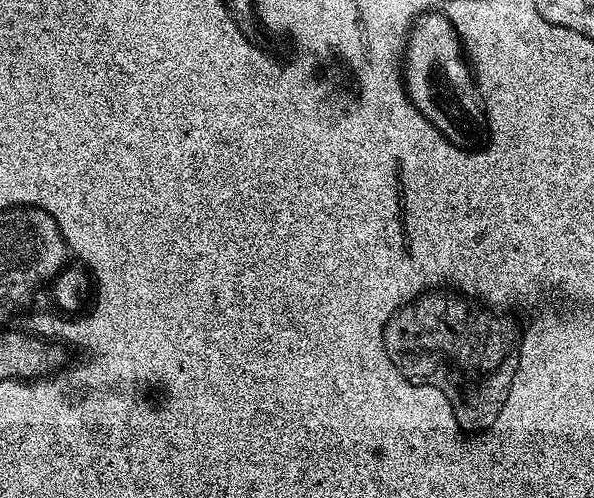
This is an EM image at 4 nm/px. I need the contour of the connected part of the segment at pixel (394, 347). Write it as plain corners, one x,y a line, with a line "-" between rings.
438,282
414,289
413,294
398,302
395,311
386,314
384,336
380,338
388,368
401,376
404,384
414,386
428,381
432,392
441,392
450,402
450,374
514,374
514,366
506,366
506,354
514,362
514,346
518,346
518,306
502,306
490,298
470,291
455,282

